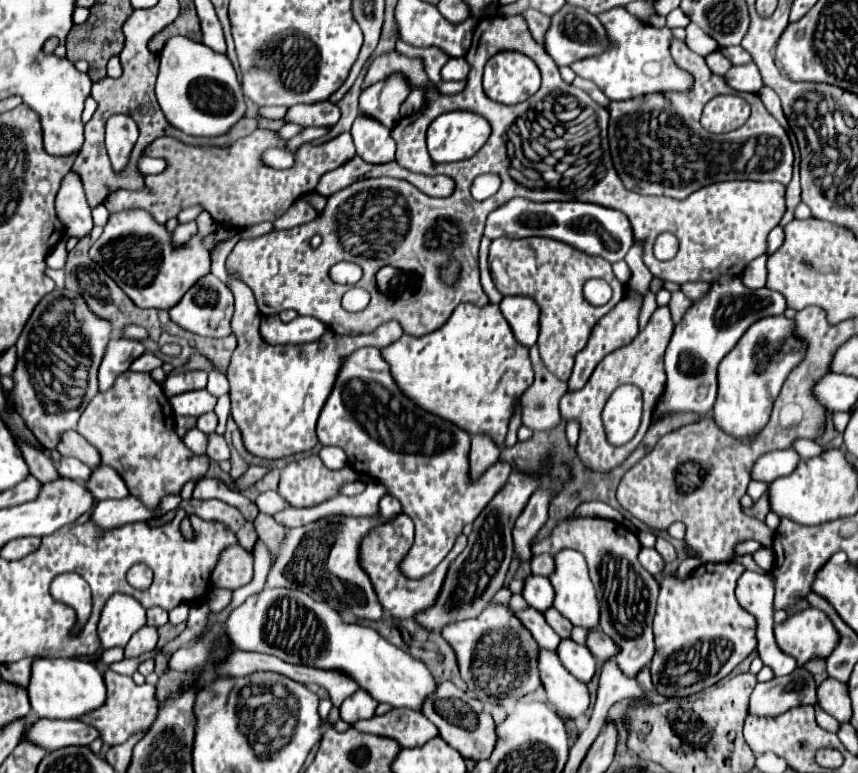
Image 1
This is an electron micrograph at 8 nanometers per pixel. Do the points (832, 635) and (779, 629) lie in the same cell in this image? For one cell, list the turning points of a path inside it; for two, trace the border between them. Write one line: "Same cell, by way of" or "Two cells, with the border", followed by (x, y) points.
Same cell, by way of (805, 635)

